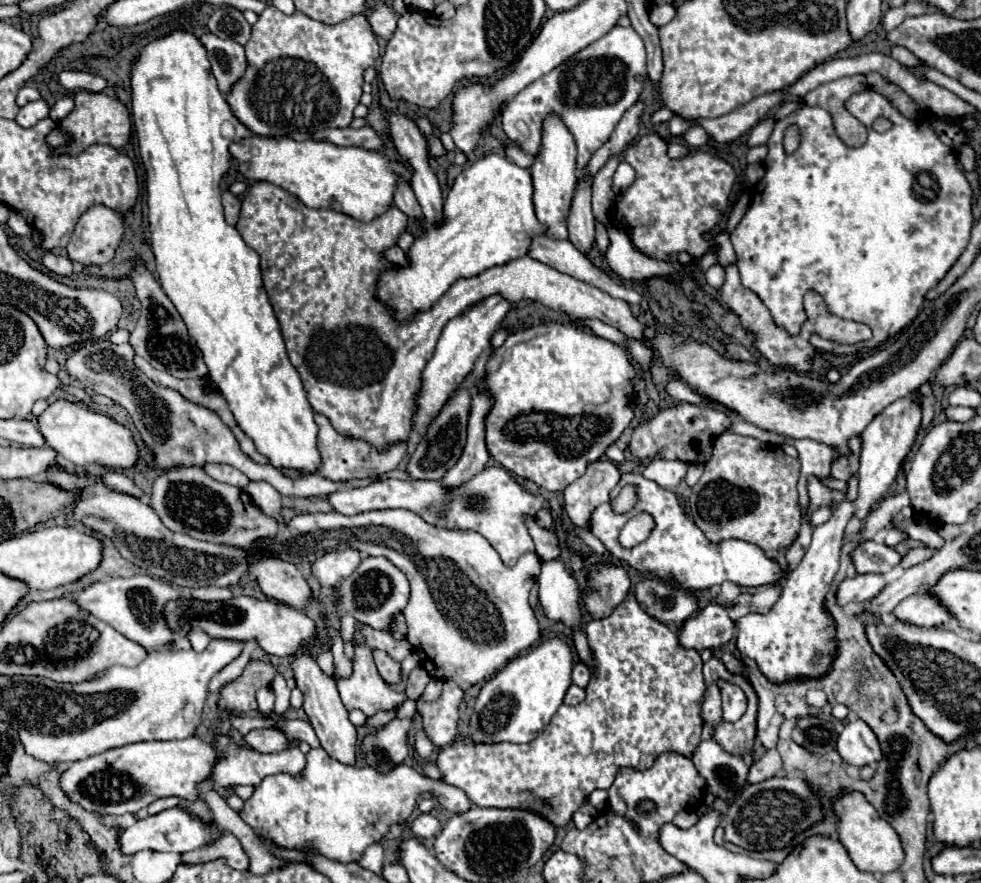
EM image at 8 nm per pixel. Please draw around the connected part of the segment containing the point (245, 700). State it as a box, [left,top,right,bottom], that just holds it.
[218,660,274,713]

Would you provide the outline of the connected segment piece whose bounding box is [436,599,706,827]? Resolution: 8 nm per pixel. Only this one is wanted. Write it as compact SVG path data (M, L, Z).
M634 599L620 603L614 613L602 621L582 623L582 629L588 637L594 661L586 663L592 677L586 685L586 699L580 705L560 705L542 735L526 745L468 745L456 741L450 747L440 749L436 765L444 773L444 781L462 789L474 805L528 809L544 817L554 827L566 827L576 809L584 805L594 789L608 789L614 783L620 767L644 771L654 765L660 753L672 751L692 757L696 745L700 745L704 727L700 709L706 693L706 681L702 675L702 659L696 649L684 649L678 643L676 633L660 621L650 619Z

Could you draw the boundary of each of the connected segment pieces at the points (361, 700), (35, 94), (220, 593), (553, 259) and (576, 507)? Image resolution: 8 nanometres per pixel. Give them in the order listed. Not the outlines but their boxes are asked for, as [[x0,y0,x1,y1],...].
[[338,643,406,717],[18,87,40,107],[192,587,232,601],[528,235,640,305],[564,459,620,529]]

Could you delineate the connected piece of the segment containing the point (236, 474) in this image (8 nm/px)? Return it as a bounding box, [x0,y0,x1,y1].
[202,463,250,487]

